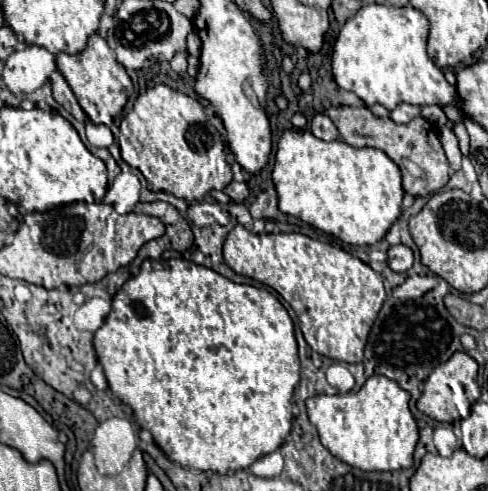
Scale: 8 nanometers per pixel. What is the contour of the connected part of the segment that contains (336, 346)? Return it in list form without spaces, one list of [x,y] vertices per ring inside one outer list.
[[[239,224],[225,238],[223,258],[231,266],[231,270],[273,288],[275,292],[279,292],[279,296],[285,302],[289,302],[289,306],[299,318],[299,326],[301,326],[301,332],[307,344],[315,352],[331,360],[339,360],[339,362],[361,362],[363,360],[367,334],[385,302],[383,276],[371,270],[365,262],[361,262],[359,258],[355,258],[339,246],[319,242],[303,234],[283,234],[283,232],[253,234]]]

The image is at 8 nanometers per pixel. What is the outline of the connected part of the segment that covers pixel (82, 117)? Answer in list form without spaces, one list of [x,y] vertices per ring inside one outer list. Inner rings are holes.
[[[55,72],[55,74],[51,76],[51,88],[53,88],[53,98],[55,98],[75,120],[79,120],[79,122],[89,122],[89,120],[87,120],[87,114],[79,108],[79,104],[77,104],[77,100],[75,100],[75,94],[71,92],[69,84],[65,82],[65,78],[63,78],[59,72]]]

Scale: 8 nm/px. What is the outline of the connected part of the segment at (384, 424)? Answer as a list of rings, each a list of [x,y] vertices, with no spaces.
[[[371,376],[357,392],[347,394],[317,394],[305,400],[307,414],[311,424],[317,428],[321,444],[345,464],[351,464],[359,470],[375,470],[375,472],[389,472],[389,470],[405,470],[413,466],[413,450],[419,440],[419,430],[415,418],[409,410],[411,394],[403,390],[395,380],[387,380],[387,376]]]

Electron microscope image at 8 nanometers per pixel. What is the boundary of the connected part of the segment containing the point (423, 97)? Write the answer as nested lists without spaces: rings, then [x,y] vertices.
[[[365,4],[357,10],[353,18],[349,18],[333,48],[331,56],[331,70],[333,78],[339,88],[355,92],[367,106],[381,104],[387,110],[393,110],[399,102],[415,104],[415,106],[425,106],[425,104],[437,104],[437,106],[449,106],[455,102],[455,86],[451,86],[441,68],[435,66],[435,62],[427,56],[425,44],[427,44],[427,34],[429,34],[429,20],[415,10],[413,6],[387,6],[387,4]]]

